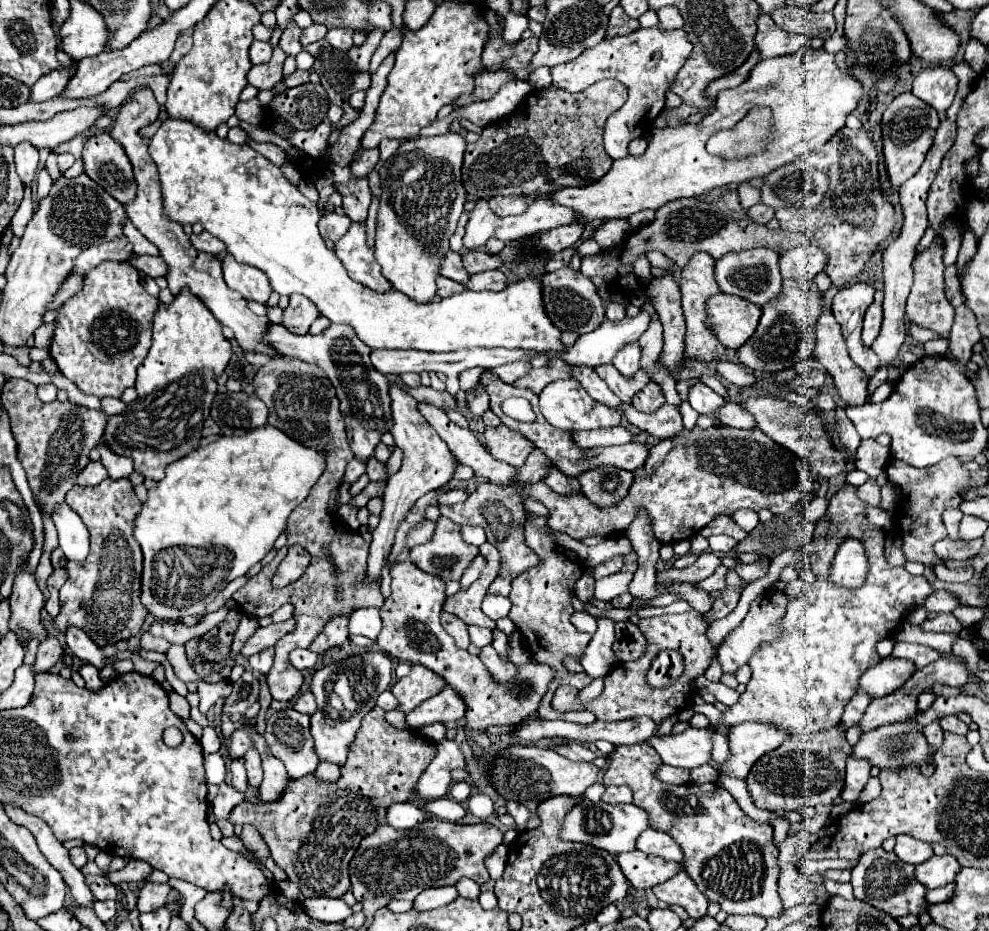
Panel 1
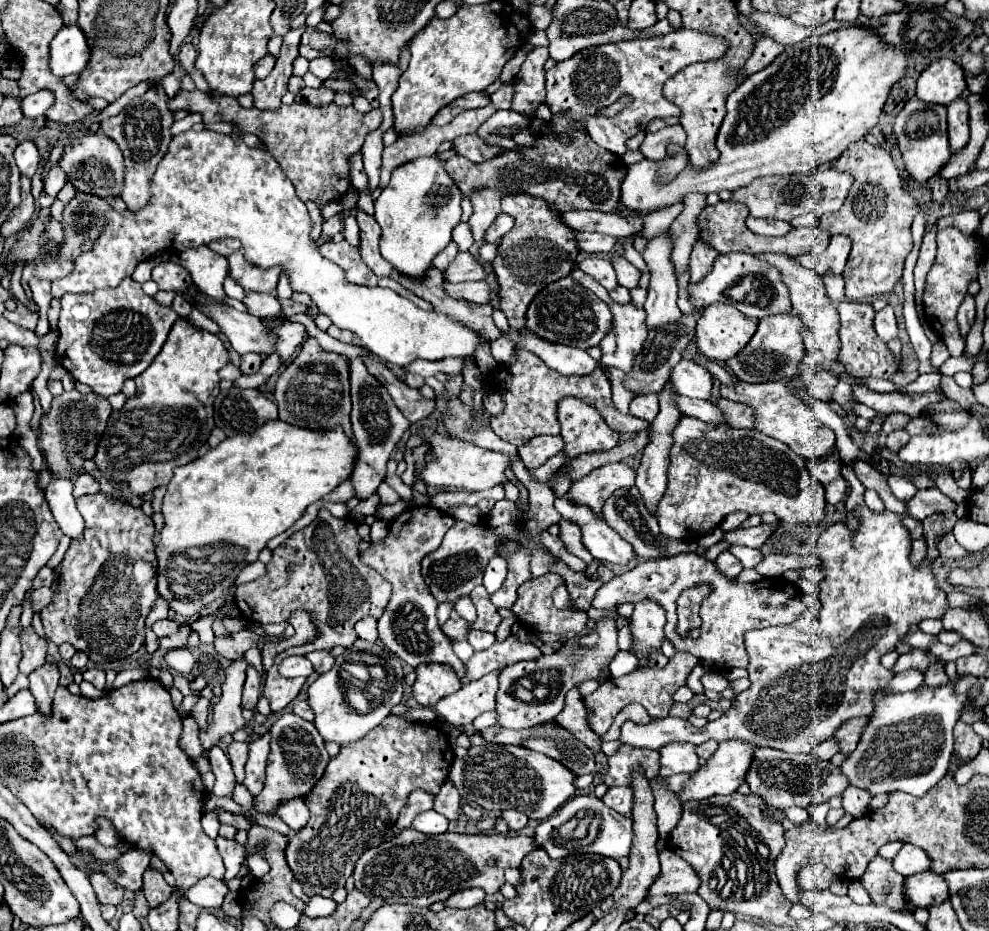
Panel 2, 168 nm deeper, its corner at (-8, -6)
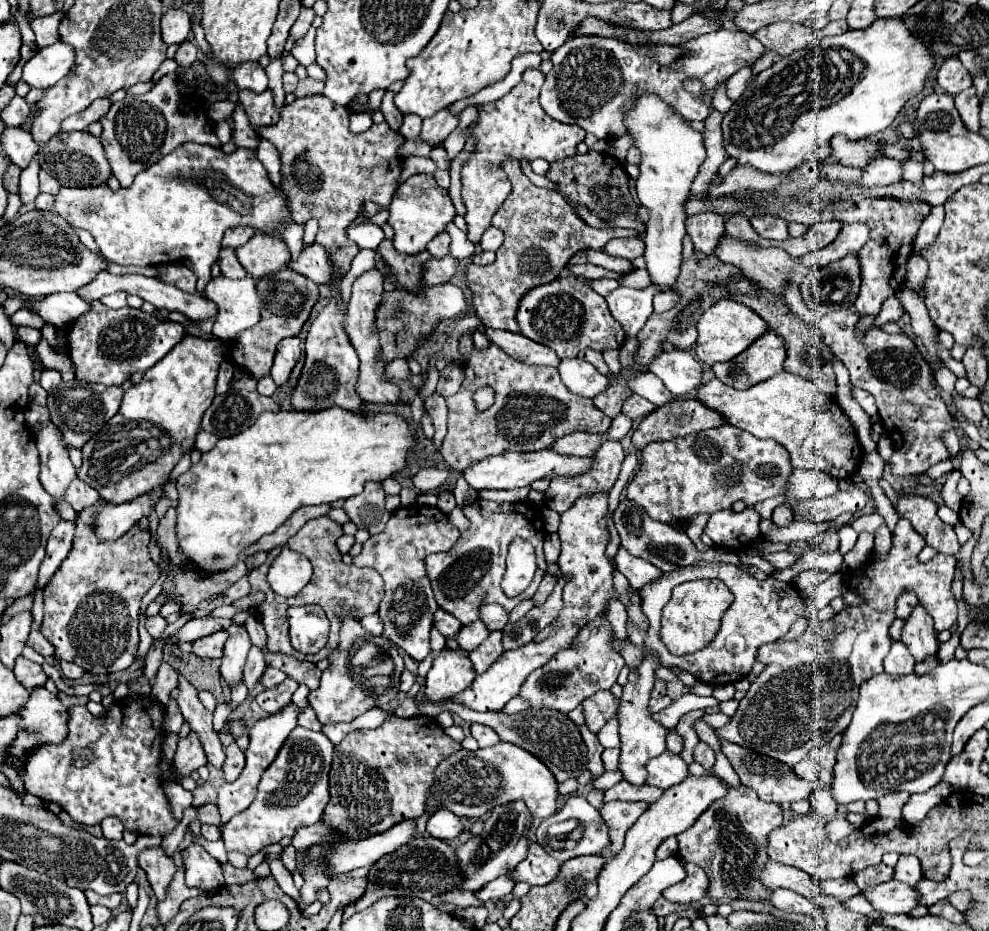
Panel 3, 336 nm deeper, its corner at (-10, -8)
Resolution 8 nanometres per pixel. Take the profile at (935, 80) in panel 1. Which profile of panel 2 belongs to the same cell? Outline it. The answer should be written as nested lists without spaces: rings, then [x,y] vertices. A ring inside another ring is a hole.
[[[936,59],[918,77],[916,97],[924,103],[950,105],[966,89],[962,67],[950,59]]]

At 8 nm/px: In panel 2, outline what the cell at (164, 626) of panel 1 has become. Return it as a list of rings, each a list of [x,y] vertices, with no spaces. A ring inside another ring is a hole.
[[[162,619],[162,621],[156,621],[156,623],[152,625],[152,631],[154,631],[158,637],[168,637],[168,635],[172,635],[174,631],[178,631],[180,627],[182,627],[182,623],[176,621],[176,619]]]

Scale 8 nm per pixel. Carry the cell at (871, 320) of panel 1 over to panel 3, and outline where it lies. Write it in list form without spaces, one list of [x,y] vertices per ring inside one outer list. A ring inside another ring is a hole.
[[[888,297],[888,299],[882,303],[882,311],[878,313],[874,325],[880,327],[880,325],[884,325],[884,323],[888,323],[888,321],[898,321],[902,315],[904,315],[904,307],[900,305],[900,301],[898,301],[896,297]]]

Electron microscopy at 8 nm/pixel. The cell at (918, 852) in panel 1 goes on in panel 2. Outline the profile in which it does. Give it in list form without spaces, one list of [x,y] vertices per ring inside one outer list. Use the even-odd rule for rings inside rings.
[[[902,845],[900,853],[894,857],[894,869],[902,875],[914,875],[914,873],[922,873],[924,869],[930,867],[928,855],[916,847],[916,845]]]

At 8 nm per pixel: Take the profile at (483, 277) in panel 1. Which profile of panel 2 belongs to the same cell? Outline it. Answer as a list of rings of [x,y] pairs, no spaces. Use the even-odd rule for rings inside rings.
[[[486,281],[476,283],[446,283],[446,293],[456,299],[466,299],[472,303],[490,303],[490,285]]]

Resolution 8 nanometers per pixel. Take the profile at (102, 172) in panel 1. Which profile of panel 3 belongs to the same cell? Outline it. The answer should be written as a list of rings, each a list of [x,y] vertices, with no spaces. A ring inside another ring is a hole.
[[[60,131],[38,153],[40,167],[50,173],[62,187],[92,187],[102,185],[112,175],[102,143],[88,131]]]

